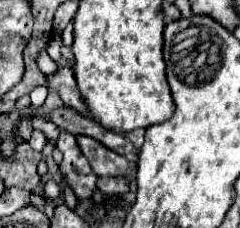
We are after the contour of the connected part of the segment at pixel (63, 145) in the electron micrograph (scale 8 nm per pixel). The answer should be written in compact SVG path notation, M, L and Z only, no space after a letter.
M61 131L59 139L57 139L57 149L63 153L63 161L61 161L59 169L67 177L67 183L75 191L77 199L81 201L81 199L93 197L97 175L89 167L85 155L79 151L75 135Z

